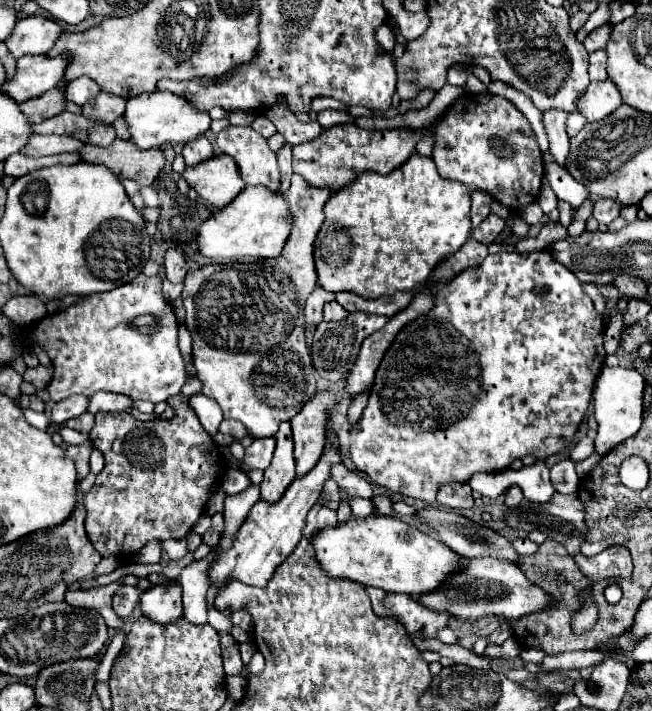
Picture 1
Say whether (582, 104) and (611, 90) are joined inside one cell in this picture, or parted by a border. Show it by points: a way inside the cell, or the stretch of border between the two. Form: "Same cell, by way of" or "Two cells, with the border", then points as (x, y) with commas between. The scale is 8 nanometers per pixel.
Same cell, by way of (602, 92)

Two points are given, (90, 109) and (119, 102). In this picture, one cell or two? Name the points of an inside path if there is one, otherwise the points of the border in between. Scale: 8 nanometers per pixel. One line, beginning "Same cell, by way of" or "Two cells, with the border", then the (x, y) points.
Same cell, by way of (104, 108)

